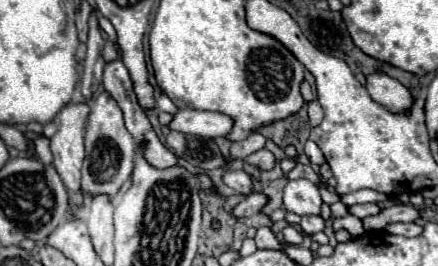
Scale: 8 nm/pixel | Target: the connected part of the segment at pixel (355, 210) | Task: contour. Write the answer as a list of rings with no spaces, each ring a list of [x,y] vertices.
[[[363,203],[363,205],[353,205],[353,207],[349,207],[349,211],[351,211],[351,215],[355,215],[355,217],[359,217],[359,219],[365,219],[365,217],[377,215],[377,213],[381,211],[381,207],[375,205],[375,203]]]

